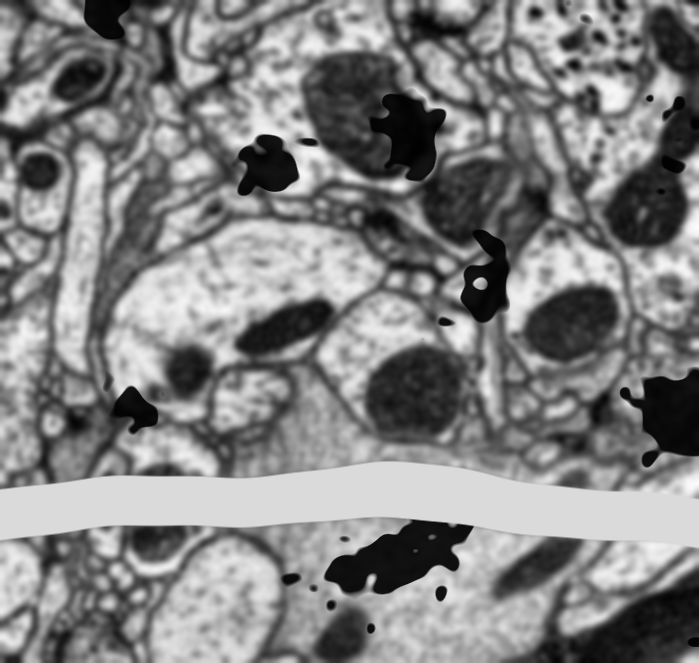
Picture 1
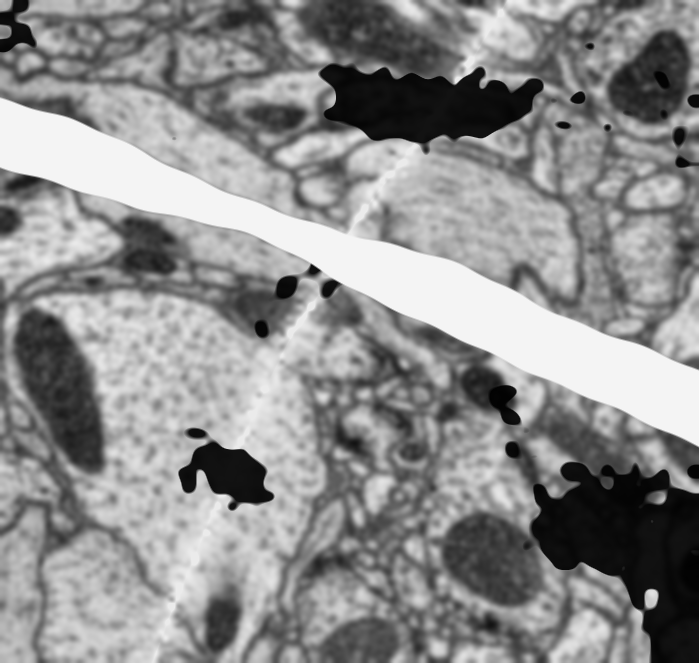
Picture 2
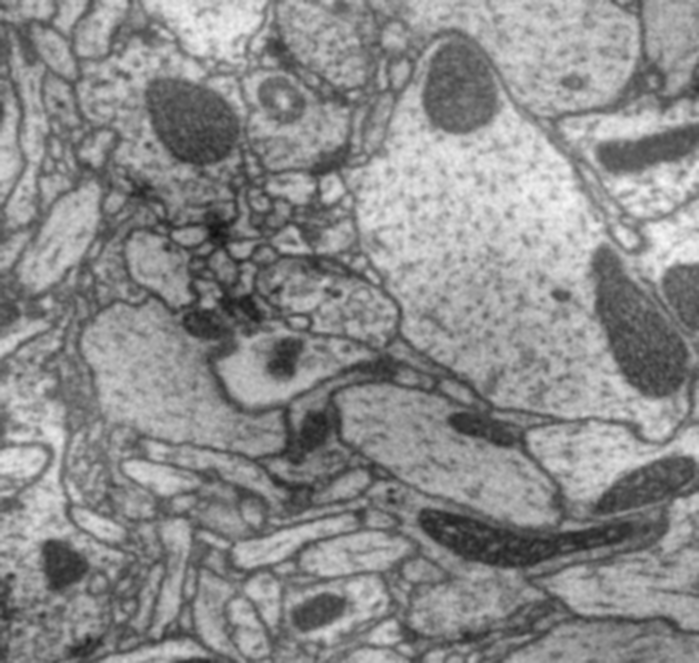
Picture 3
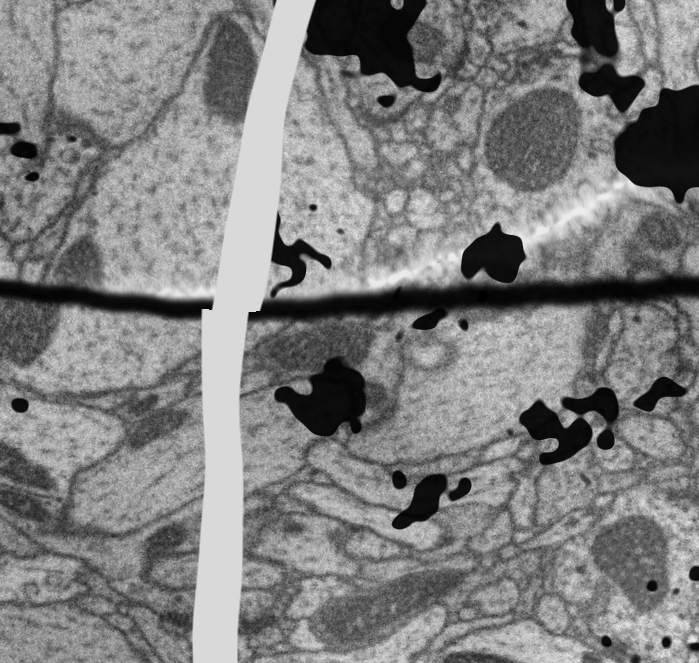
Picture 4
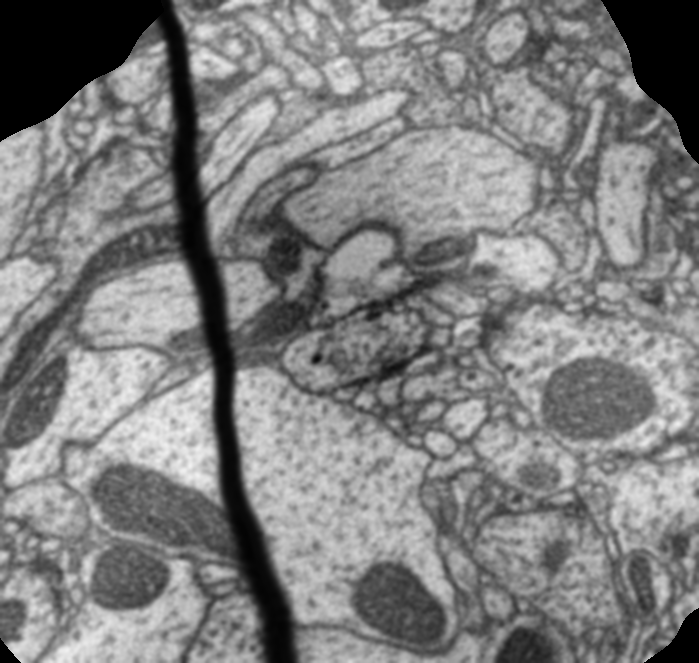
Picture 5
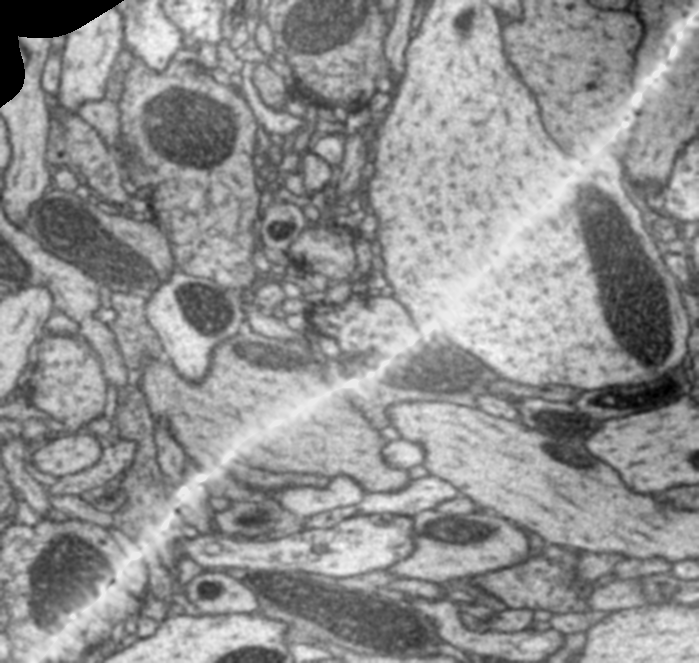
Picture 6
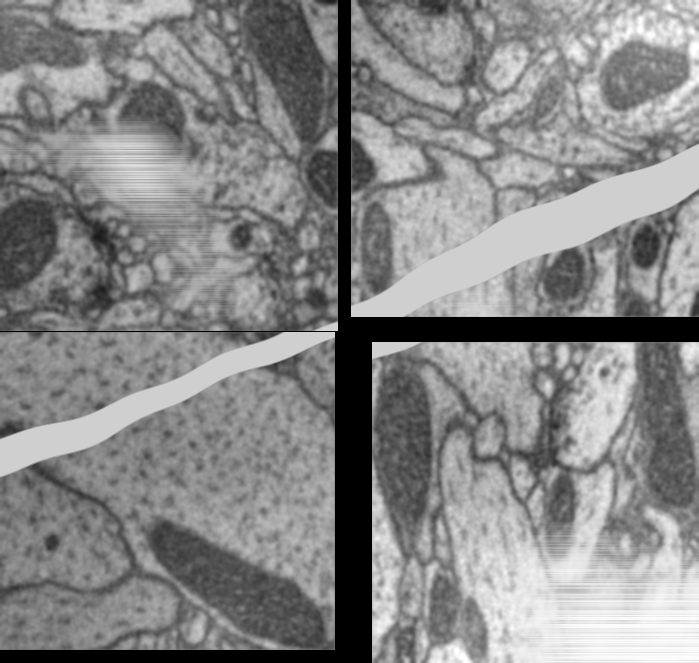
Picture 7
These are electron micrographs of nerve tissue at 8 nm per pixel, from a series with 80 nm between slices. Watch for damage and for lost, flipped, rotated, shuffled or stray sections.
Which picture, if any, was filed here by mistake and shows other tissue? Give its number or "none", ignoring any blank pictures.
1

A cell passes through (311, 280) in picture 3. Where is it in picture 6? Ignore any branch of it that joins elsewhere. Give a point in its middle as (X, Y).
(364, 323)

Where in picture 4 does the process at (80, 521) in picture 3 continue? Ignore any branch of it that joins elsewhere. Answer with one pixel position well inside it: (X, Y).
(575, 523)

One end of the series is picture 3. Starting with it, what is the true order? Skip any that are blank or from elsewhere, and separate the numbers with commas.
3, 5, 4, 2, 6, 7

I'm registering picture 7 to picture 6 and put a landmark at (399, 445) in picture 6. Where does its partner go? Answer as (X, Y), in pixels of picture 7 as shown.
(485, 420)

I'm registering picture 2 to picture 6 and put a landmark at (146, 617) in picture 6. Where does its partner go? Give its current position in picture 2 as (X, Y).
(583, 23)

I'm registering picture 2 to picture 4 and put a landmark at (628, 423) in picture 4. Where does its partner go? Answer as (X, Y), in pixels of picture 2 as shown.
(643, 200)

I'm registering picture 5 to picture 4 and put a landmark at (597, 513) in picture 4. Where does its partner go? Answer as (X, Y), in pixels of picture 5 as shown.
(401, 33)

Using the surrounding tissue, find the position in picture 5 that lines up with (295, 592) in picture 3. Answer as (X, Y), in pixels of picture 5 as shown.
(201, 100)

